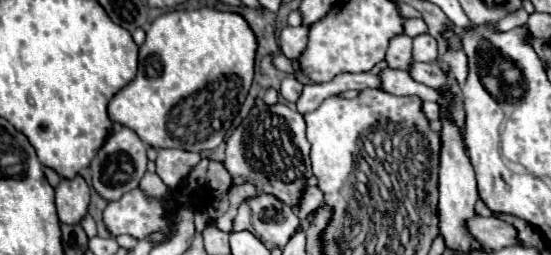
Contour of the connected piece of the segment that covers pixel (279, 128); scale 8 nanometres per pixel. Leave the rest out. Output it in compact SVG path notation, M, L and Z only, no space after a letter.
M282 103L254 107L226 141L224 167L232 175L234 185L252 183L260 193L274 195L282 203L296 209L304 183L312 175L304 117L296 109Z

